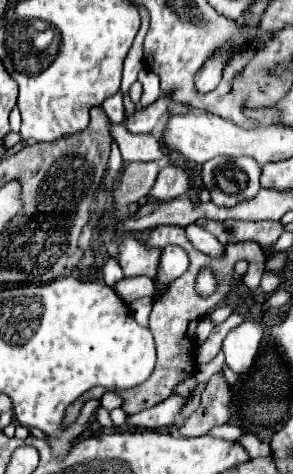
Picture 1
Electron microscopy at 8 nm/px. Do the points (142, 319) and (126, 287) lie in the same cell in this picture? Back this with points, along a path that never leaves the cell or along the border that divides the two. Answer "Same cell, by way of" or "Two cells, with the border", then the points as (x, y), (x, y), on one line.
Two cells, with the border (128, 304), (133, 303), (136, 299), (139, 298), (154, 297)

